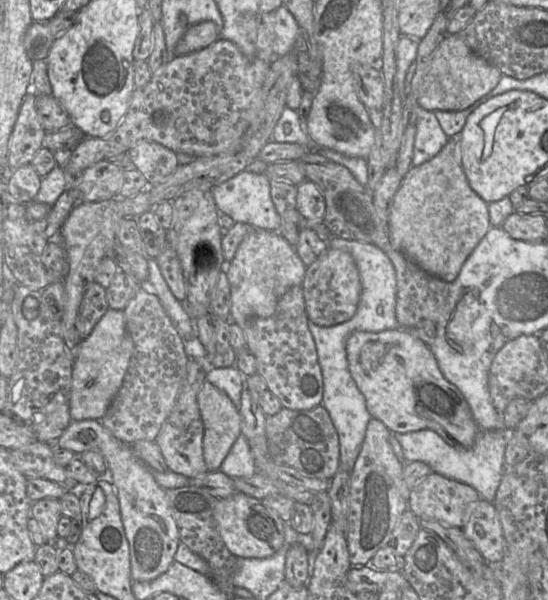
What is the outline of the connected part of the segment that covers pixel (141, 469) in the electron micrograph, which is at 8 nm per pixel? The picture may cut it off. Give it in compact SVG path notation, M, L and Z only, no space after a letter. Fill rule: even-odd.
M86 419L72 421L54 446L71 450L77 455L98 451L106 459L112 472L113 486L120 504L120 513L130 547L131 576L133 581L151 581L167 571L175 561L180 543L179 531L172 516L166 490L155 481L151 469L127 444L106 428L101 421Z

